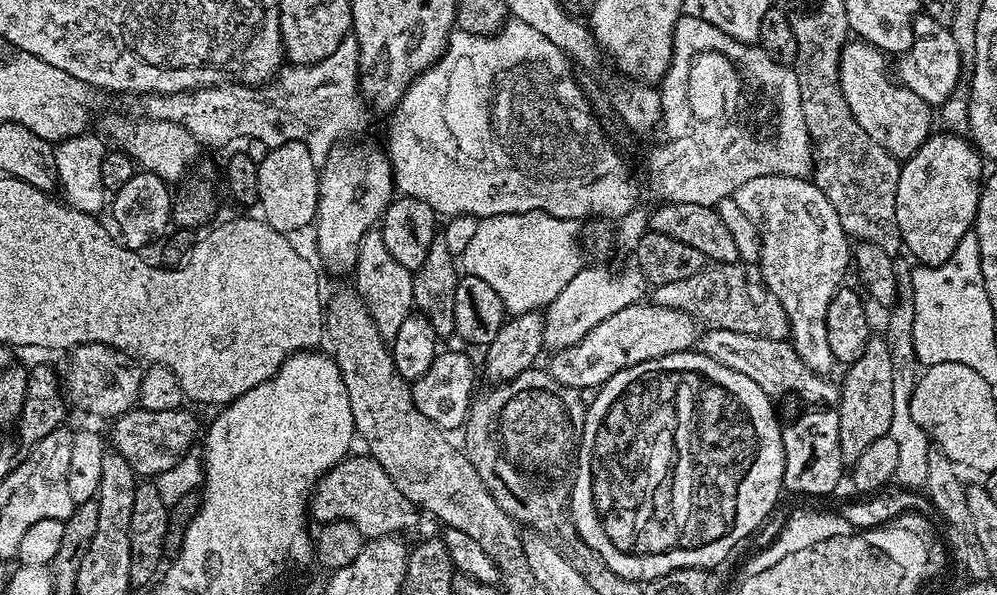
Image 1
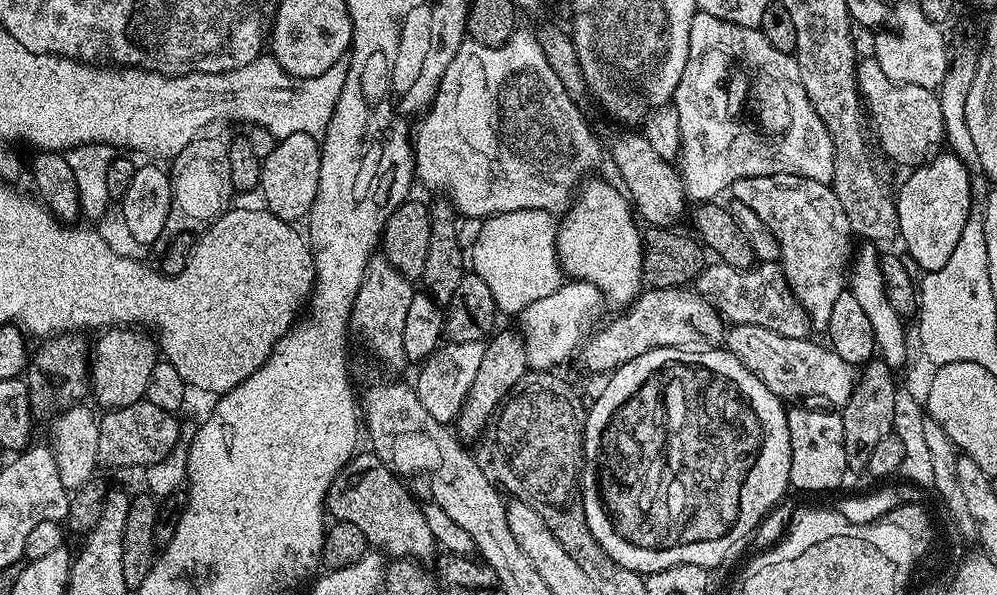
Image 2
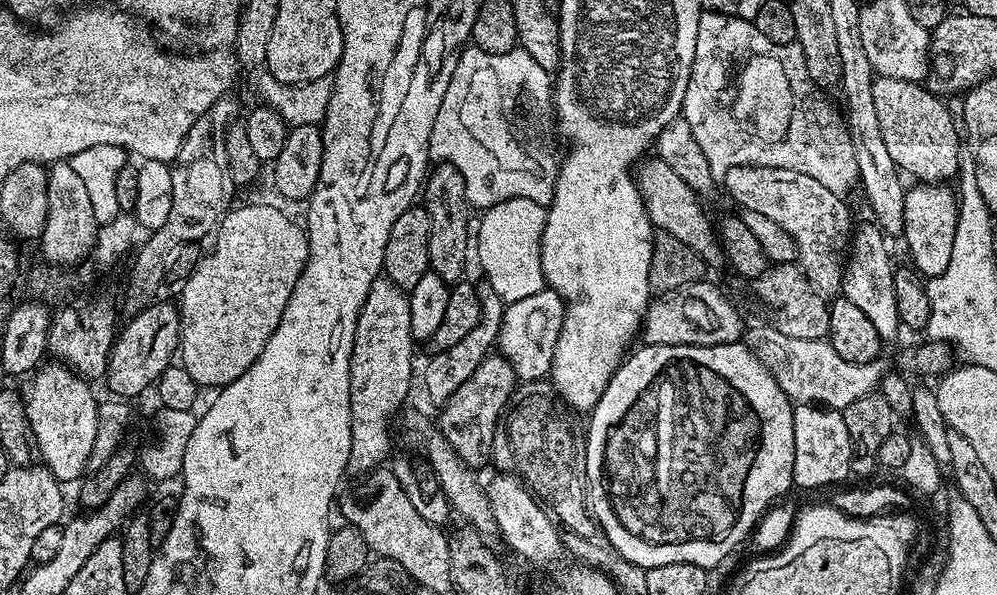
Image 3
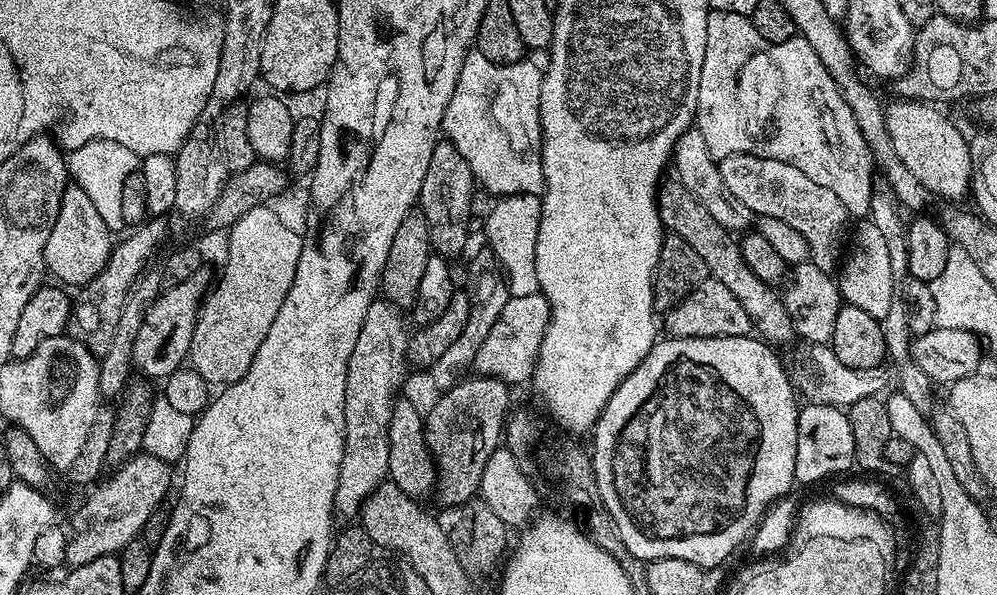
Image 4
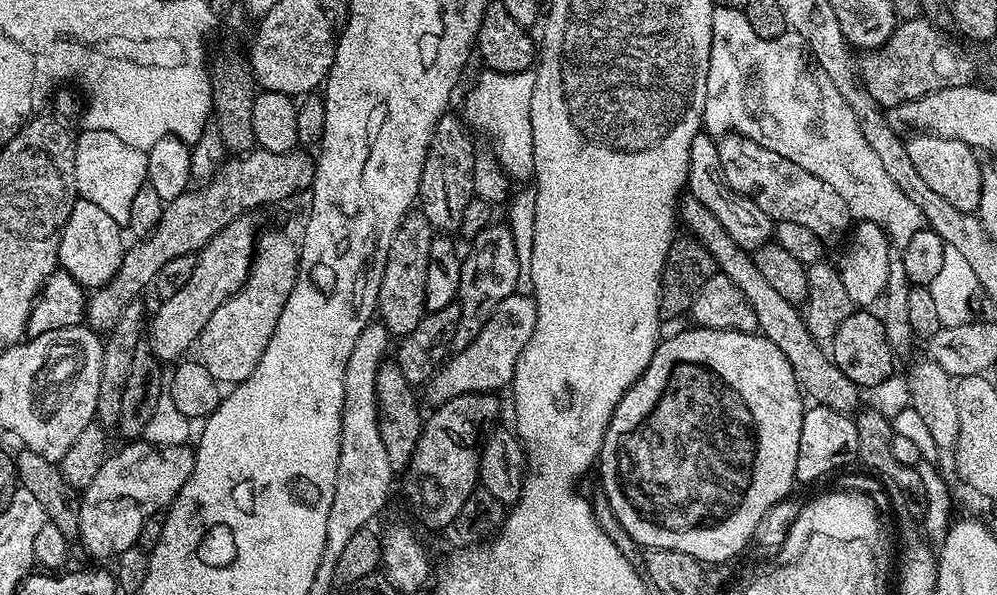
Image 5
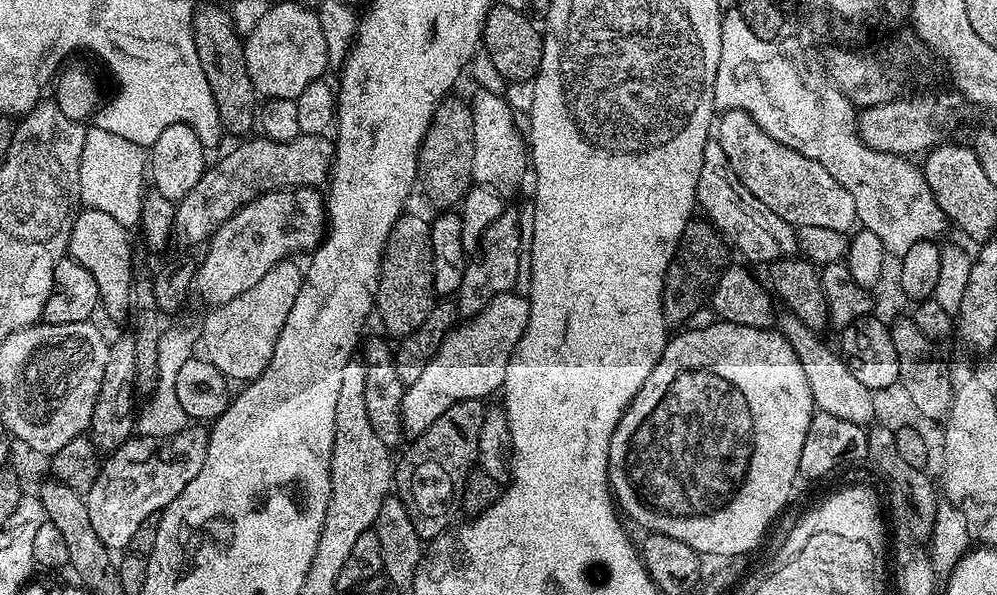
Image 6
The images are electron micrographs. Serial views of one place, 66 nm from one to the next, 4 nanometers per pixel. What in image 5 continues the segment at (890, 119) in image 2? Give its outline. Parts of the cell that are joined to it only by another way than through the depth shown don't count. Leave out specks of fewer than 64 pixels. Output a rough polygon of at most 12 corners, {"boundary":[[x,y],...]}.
{"boundary":[[906,140],[922,182],[950,206],[980,206],[981,161],[966,142]]}

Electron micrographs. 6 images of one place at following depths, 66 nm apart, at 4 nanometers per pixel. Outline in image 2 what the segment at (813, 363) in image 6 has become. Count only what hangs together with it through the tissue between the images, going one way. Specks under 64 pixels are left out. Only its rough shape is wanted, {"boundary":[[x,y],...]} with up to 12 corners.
{"boundary":[[632,130],[612,144],[619,183],[645,225],[683,218],[679,171]]}

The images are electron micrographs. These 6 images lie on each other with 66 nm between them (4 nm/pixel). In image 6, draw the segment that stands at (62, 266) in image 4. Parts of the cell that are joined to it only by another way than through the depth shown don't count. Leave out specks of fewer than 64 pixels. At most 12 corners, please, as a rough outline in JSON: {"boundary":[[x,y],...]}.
{"boundary":[[89,207],[69,257],[98,283],[101,309],[131,313],[136,272],[129,231]]}

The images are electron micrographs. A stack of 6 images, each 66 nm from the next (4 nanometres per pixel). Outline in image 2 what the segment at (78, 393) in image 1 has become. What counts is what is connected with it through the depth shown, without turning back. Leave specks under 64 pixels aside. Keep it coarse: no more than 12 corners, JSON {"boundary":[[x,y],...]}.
{"boundary":[[132,326],[101,331],[90,389],[111,410],[145,399],[158,344]]}

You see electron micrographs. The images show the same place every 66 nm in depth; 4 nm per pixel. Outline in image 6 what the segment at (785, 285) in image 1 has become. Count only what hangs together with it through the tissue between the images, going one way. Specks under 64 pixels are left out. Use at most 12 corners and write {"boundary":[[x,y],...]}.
{"boundary":[[741,108],[718,139],[745,192],[796,228],[851,233],[854,198]]}

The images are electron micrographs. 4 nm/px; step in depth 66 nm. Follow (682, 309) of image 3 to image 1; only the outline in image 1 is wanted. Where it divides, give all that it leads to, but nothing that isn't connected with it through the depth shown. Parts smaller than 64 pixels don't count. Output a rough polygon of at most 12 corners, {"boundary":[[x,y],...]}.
{"boundary":[[640,301],[546,368],[594,390],[631,365],[697,343],[691,313]]}

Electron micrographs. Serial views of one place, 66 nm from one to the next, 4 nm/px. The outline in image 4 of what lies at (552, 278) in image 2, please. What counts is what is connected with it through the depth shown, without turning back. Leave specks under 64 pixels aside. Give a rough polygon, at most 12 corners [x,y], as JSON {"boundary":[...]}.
{"boundary":[[501,196],[484,228],[510,296],[540,292],[540,196]]}

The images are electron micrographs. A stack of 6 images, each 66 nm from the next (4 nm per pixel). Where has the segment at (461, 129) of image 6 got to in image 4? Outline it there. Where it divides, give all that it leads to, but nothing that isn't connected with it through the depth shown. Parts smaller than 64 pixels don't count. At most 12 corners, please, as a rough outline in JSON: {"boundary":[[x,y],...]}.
{"boundary":[[437,141],[418,210],[429,247],[447,260],[468,242],[476,183],[469,163]]}

